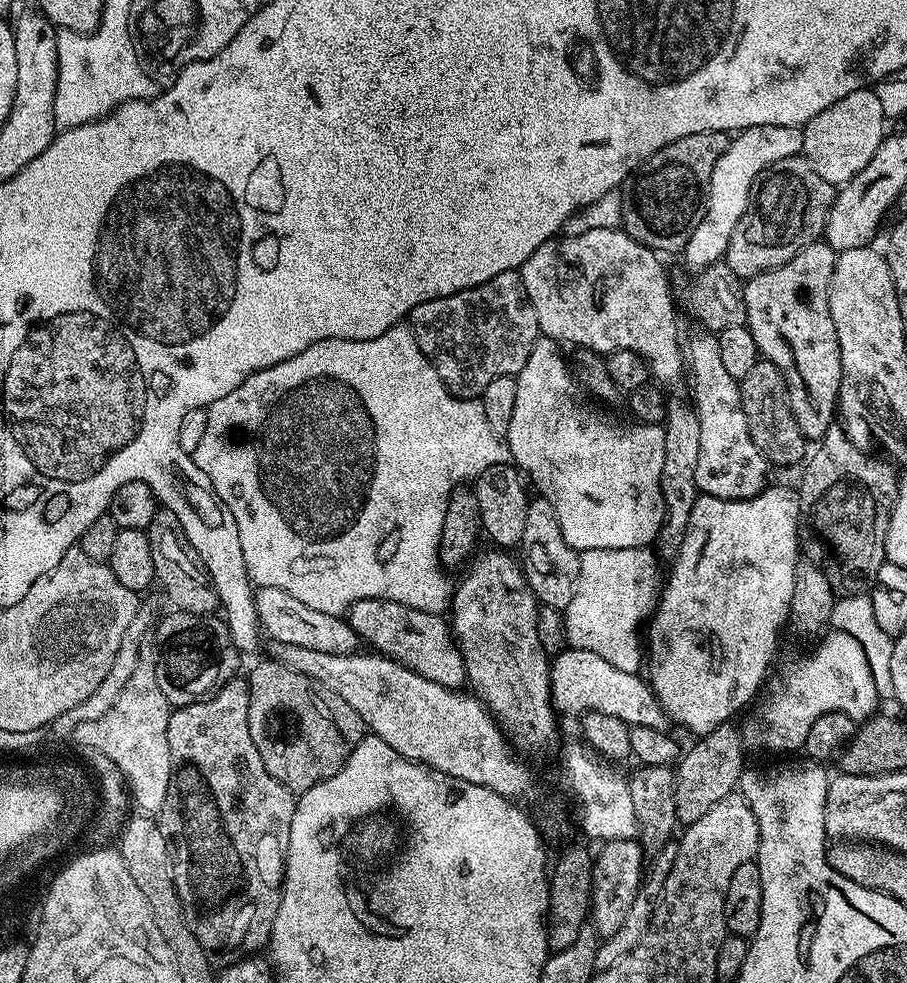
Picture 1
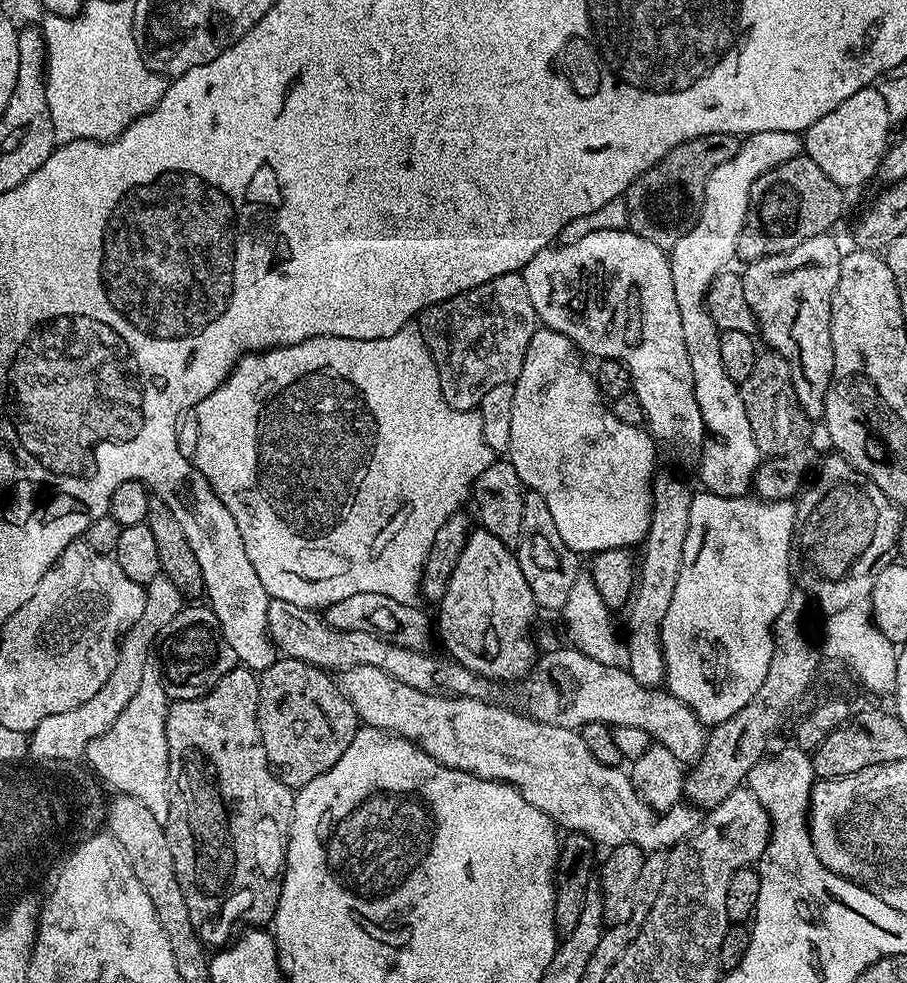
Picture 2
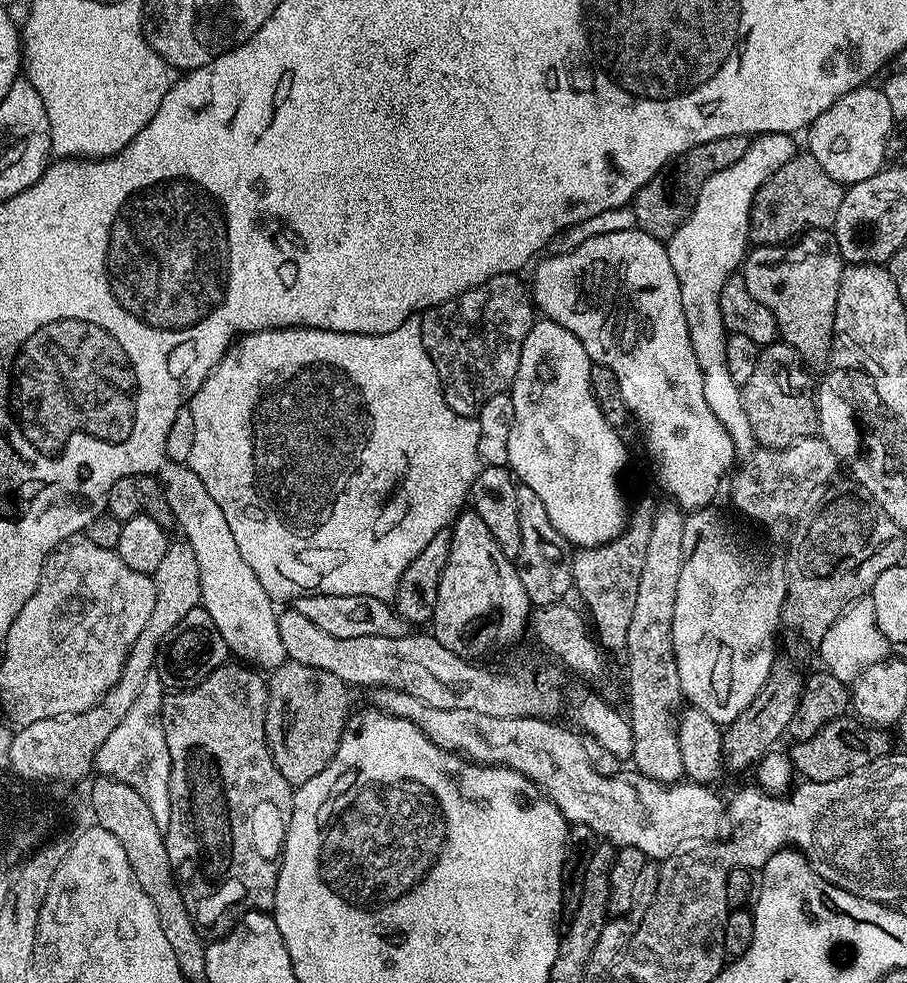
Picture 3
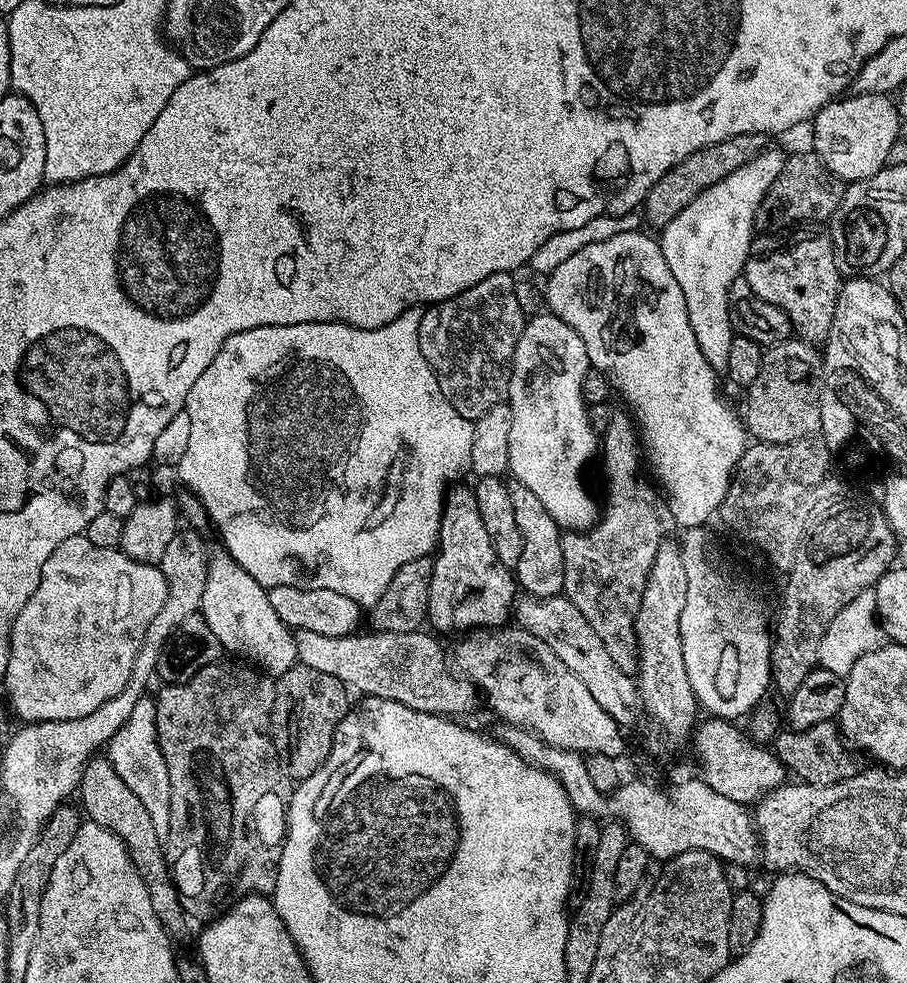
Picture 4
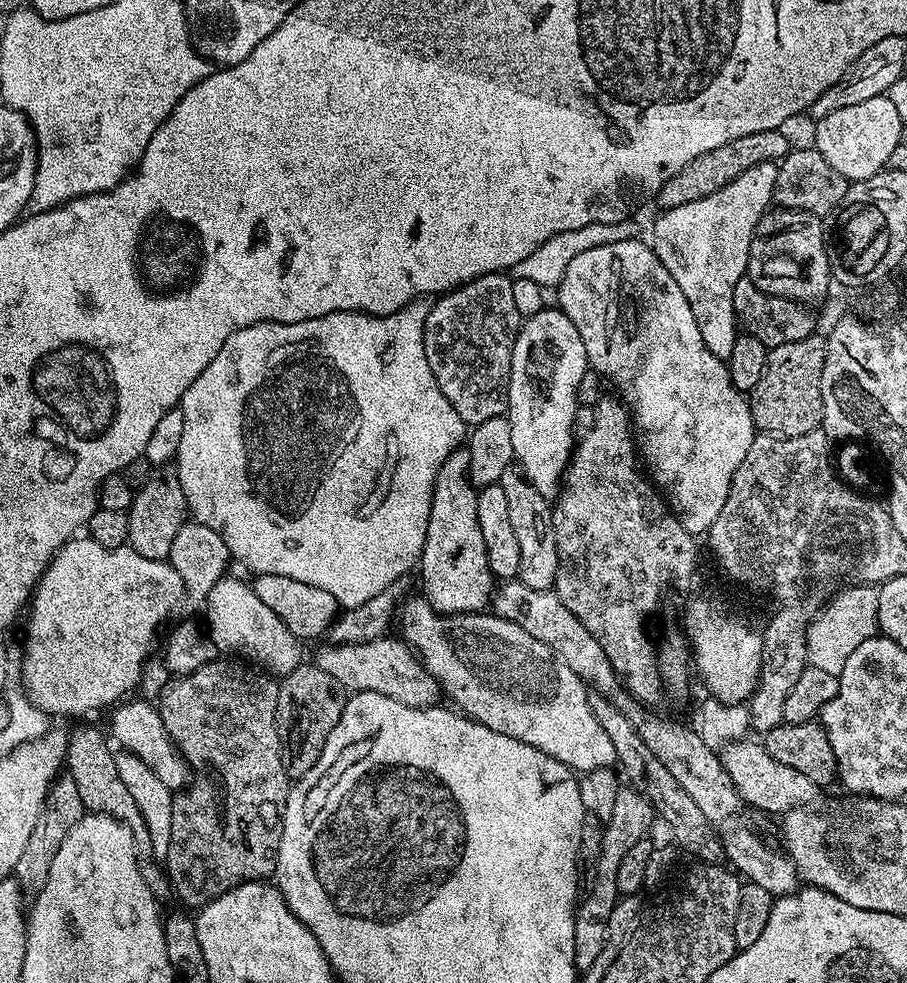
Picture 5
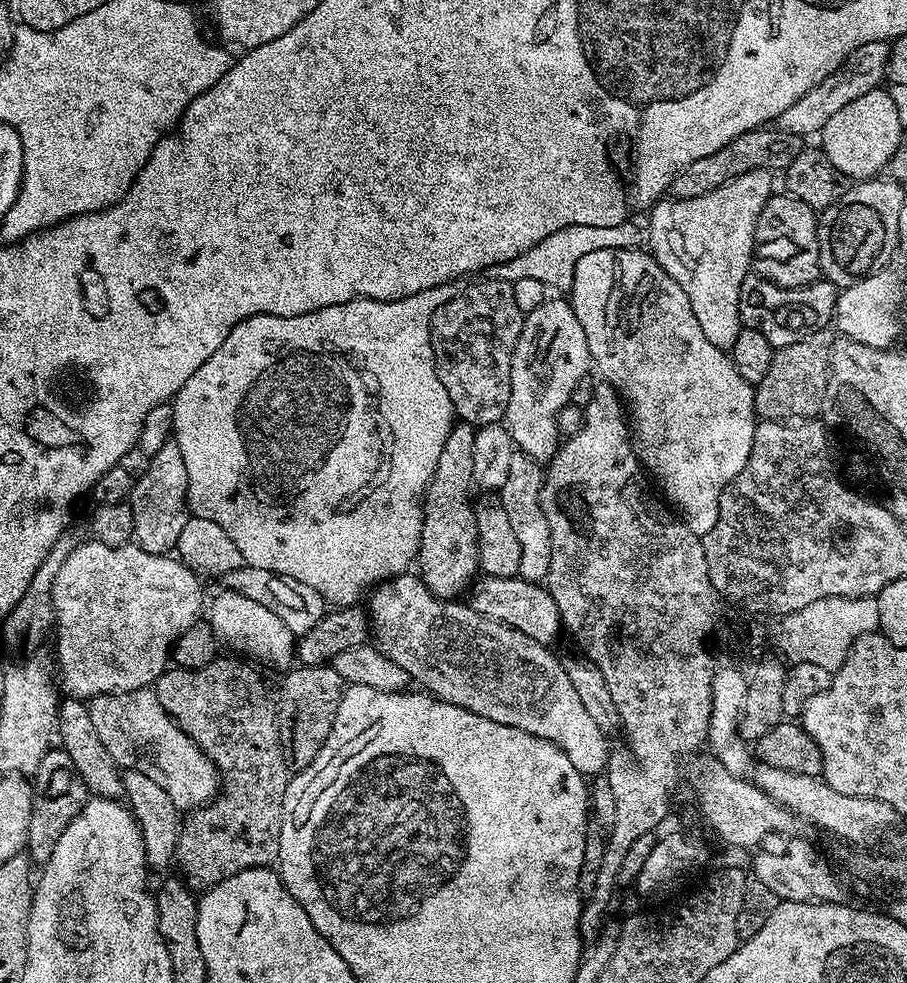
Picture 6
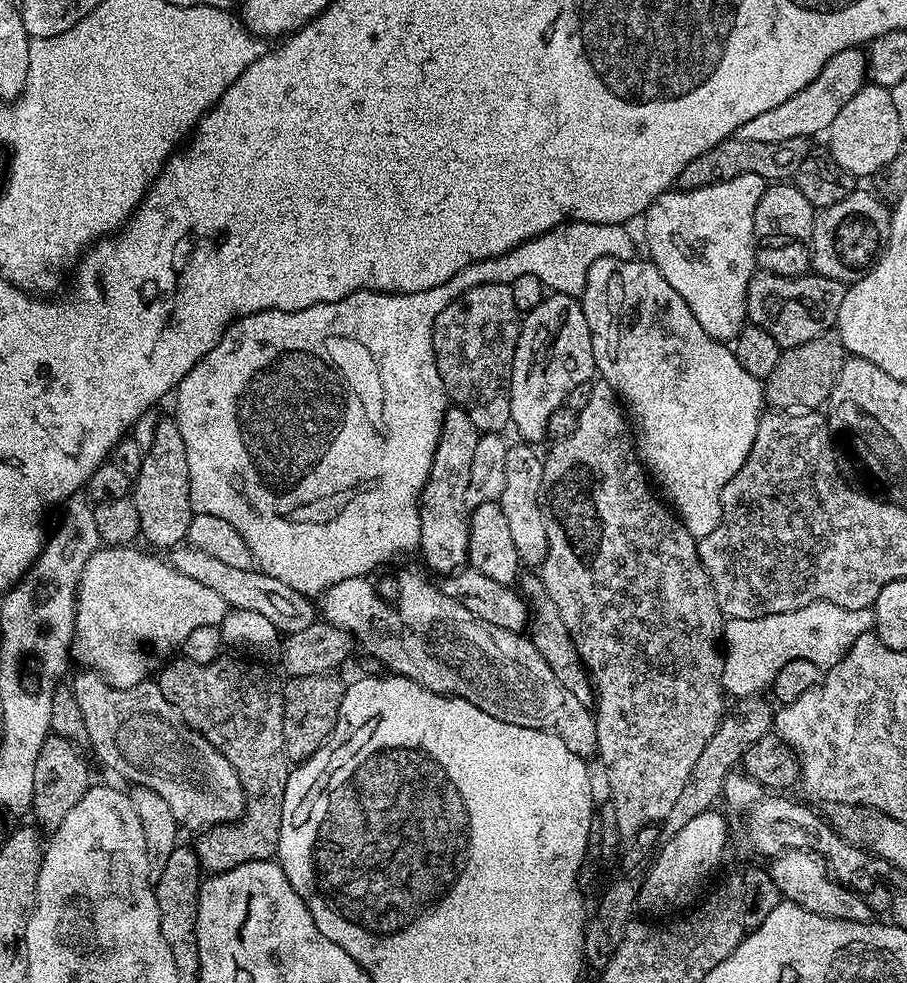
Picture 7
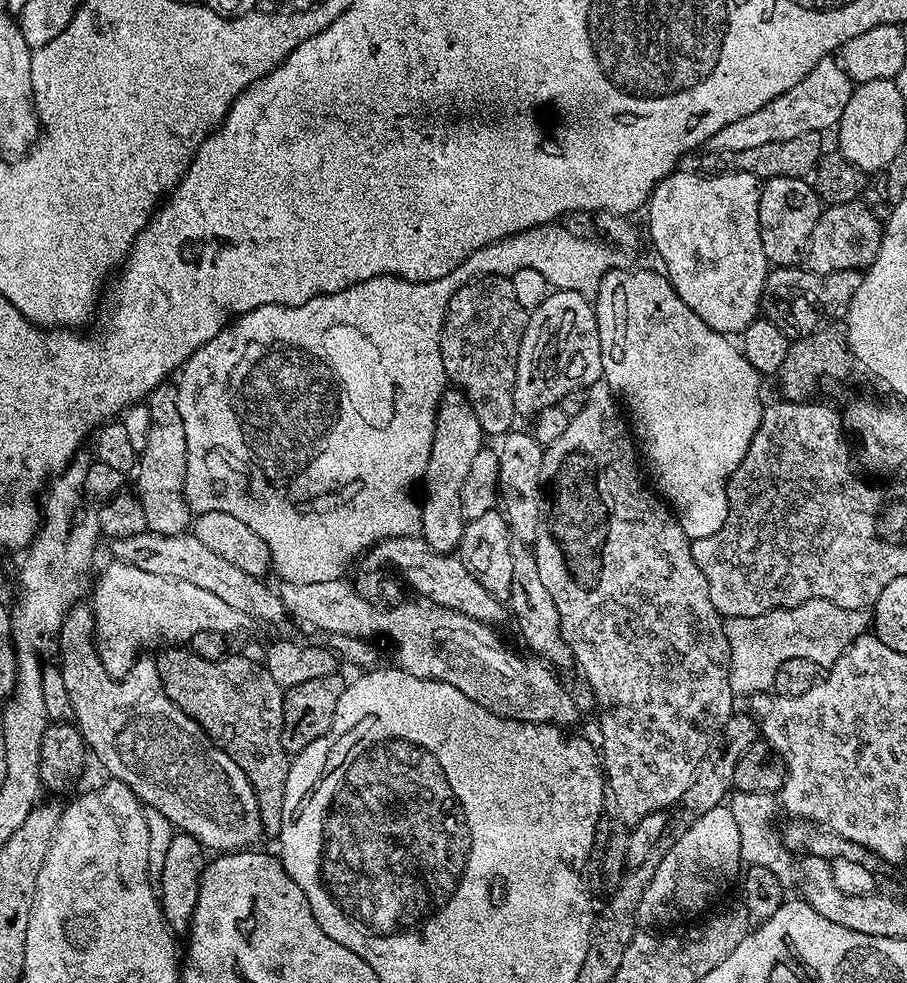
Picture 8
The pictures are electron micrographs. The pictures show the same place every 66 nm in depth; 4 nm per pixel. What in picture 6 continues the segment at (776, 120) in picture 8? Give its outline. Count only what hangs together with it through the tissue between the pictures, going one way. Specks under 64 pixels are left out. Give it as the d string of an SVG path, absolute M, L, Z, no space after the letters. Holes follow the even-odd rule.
M879 40L878 42L866 42L866 46L858 46L854 54L850 54L844 60L843 66L834 74L830 74L814 90L802 94L790 110L782 110L778 121L778 128L781 132L789 132L801 138L807 136L815 137L824 131L826 122L843 110L854 98L862 98L862 94L870 94L870 90L881 87L888 75L888 59L890 58L889 41Z

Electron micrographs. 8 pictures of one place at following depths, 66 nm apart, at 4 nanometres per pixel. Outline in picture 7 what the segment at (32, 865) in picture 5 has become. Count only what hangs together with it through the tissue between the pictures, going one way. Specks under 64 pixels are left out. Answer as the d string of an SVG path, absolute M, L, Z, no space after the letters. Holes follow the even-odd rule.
M49 734L46 742L42 742L42 750L38 750L38 762L34 762L34 794L30 816L37 820L35 823L45 833L55 832L62 818L66 818L66 814L70 814L70 810L74 810L74 806L78 806L88 792L88 764L80 752L81 749L71 740L55 734Z

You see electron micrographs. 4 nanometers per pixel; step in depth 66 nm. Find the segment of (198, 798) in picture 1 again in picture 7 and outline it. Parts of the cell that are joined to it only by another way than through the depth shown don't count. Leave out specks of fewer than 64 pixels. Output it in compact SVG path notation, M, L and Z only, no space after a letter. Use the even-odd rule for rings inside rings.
M172 658L158 672L158 683L166 702L182 714L182 718L194 731L202 734L234 766L238 782L244 791L244 815L231 826L217 826L201 831L194 841L196 856L205 873L225 872L234 866L242 866L255 860L271 860L277 855L276 847L282 830L282 802L290 771L290 761L284 752L284 697L281 689L276 688L264 677L260 668L247 664L244 660L221 658L209 664L190 662L183 658Z

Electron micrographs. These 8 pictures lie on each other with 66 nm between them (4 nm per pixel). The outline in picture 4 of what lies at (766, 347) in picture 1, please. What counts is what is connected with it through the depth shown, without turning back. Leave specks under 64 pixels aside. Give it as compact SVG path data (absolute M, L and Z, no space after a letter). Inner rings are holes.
M831 231L796 232L785 240L772 240L748 253L742 278L758 294L773 306L778 306L792 323L793 333L807 344L817 346L827 341L832 329L834 310L842 277L834 262L834 246Z

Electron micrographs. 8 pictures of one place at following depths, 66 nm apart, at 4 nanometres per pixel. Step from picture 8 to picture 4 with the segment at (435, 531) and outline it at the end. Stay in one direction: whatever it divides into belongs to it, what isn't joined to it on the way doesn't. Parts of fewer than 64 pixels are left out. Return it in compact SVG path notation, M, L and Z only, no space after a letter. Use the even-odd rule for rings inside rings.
M449 487L448 495L444 498L444 512L440 515L440 538L432 562L427 623L433 624L437 633L460 628L463 624L483 626L488 630L505 627L513 615L514 601L518 596L516 577L513 569L502 566L502 562L498 562L498 554L494 554L494 542L490 542L490 533L482 522L475 491L471 487L456 487Z

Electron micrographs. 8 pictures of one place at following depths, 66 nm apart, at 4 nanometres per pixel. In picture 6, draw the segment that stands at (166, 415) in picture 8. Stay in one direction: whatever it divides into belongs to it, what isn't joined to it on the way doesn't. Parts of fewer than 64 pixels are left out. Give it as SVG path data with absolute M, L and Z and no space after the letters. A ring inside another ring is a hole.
M168 438L156 454L151 457L149 469L141 477L134 480L130 497L134 514L134 543L150 554L163 556L175 549L181 531L190 517L188 511L188 479L186 478L186 462L182 462L182 454L178 450L175 439Z

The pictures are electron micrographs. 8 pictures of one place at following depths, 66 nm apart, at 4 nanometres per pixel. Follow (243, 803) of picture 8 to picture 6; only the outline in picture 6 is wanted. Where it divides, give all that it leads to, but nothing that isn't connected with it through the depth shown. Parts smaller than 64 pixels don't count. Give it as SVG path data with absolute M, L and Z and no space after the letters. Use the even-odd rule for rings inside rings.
M151 687L133 692L94 696L88 704L90 722L98 730L98 739L106 746L117 768L146 774L170 794L170 802L181 810L195 810L211 804L222 788L220 773L214 762L176 724L175 719L162 710Z

